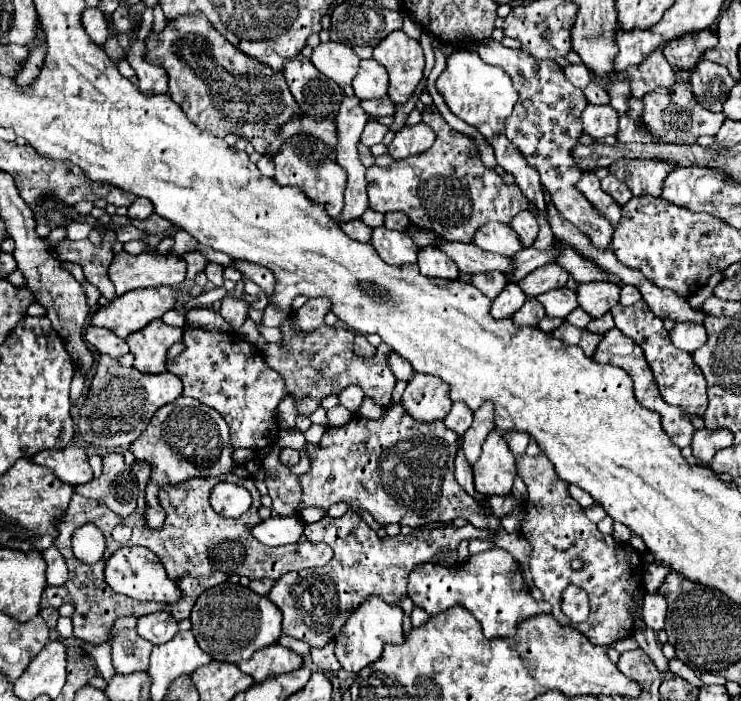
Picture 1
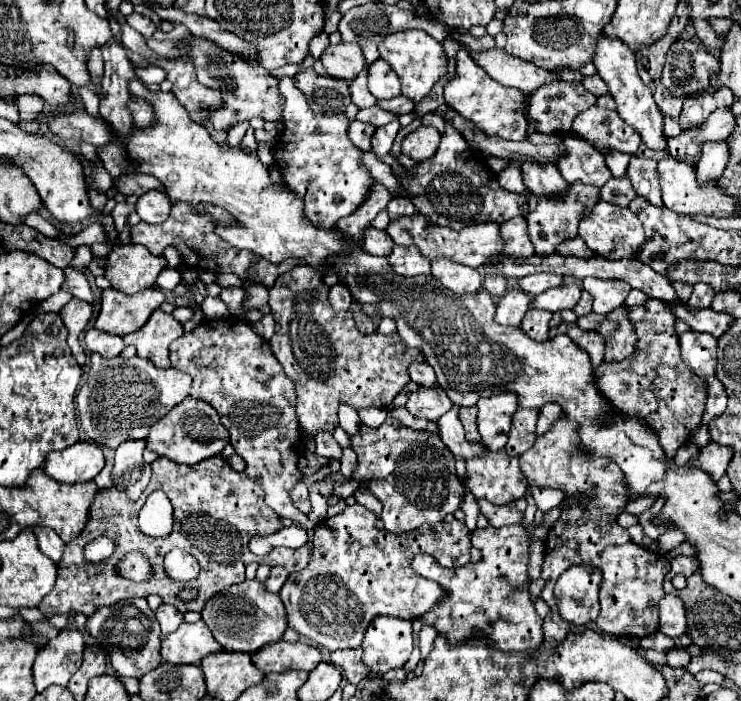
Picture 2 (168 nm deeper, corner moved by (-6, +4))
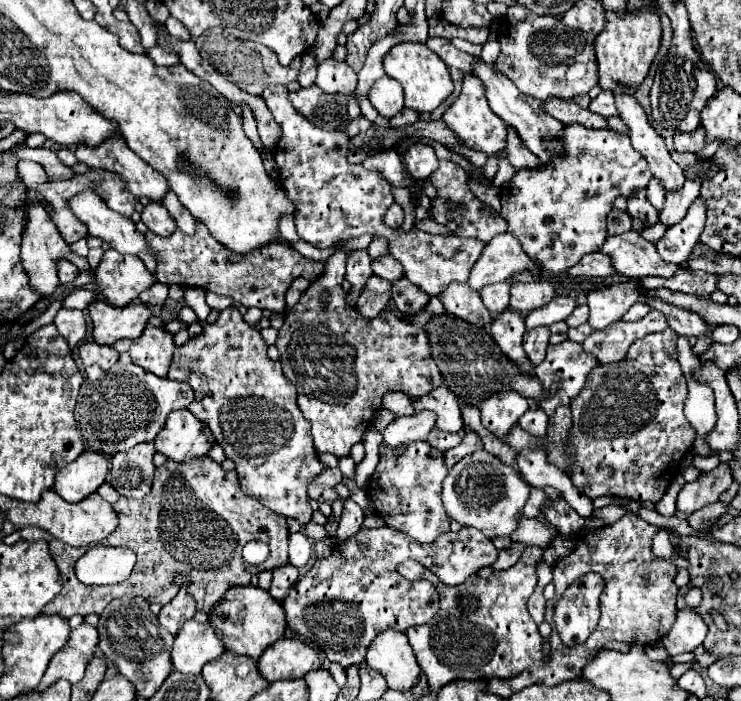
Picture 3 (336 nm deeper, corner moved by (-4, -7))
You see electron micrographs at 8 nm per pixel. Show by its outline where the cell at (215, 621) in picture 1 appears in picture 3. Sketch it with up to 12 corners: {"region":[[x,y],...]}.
{"region":[[232,588],[210,612],[224,648],[258,658],[284,638],[280,602]]}

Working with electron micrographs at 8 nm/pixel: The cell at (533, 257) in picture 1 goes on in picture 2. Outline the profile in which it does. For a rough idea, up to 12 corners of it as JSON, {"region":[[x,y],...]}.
{"region":[[580,237],[558,245],[560,255],[596,257]]}

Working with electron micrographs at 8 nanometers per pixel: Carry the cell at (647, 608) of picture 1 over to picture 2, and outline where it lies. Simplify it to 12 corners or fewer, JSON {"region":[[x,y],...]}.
{"region":[[678,595],[660,601],[660,631],[672,639],[688,633]]}

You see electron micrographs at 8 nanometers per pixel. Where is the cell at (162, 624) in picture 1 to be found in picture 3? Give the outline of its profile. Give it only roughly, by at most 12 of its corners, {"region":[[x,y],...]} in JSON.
{"region":[[184,590],[160,610],[158,622],[172,636],[196,612]]}

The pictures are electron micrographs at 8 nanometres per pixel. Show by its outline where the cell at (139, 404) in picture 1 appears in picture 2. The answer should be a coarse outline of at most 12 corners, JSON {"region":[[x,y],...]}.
{"region":[[90,353],[82,429],[110,449],[146,439],[192,377]]}

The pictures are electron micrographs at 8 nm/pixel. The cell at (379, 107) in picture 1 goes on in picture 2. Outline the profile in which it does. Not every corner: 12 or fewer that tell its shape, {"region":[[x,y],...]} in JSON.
{"region":[[404,95],[378,101],[384,111],[404,115],[414,109],[414,101]]}

